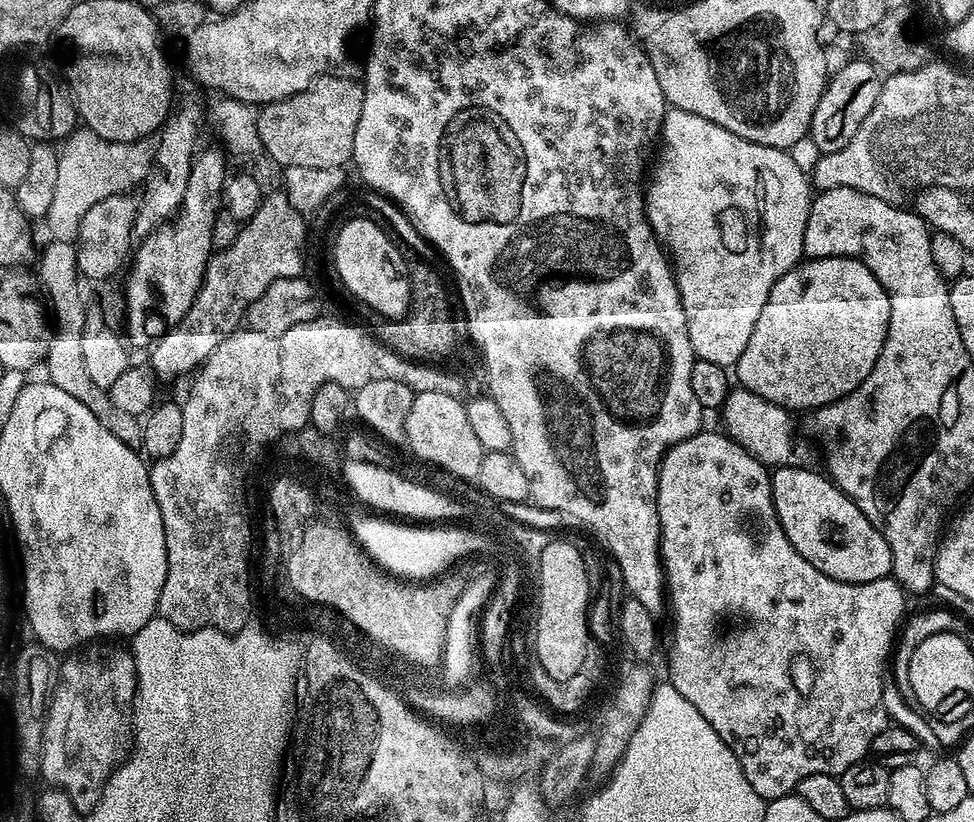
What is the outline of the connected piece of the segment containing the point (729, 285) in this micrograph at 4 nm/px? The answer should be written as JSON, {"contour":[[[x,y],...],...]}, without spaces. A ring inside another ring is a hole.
{"contour":[[[669,107],[665,111],[662,143],[659,148],[660,161],[657,162],[656,169],[654,169],[654,164],[650,172],[650,179],[646,184],[644,213],[648,215],[652,233],[660,241],[670,261],[672,274],[676,278],[682,310],[686,314],[686,330],[690,334],[693,357],[731,369],[738,362],[742,350],[746,350],[746,342],[750,342],[750,334],[758,322],[758,314],[762,314],[762,306],[766,306],[766,298],[770,298],[770,290],[791,268],[795,268],[797,264],[801,263],[804,256],[806,218],[814,199],[814,192],[810,187],[809,177],[795,164],[791,151],[762,146],[750,142],[746,138],[738,138],[738,134],[730,134],[730,130],[726,130],[706,118],[698,118],[698,114],[690,114],[686,110]]]}

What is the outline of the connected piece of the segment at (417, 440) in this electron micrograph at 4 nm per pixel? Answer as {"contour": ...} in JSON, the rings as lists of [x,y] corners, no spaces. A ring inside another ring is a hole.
{"contour":[[[438,393],[413,395],[406,432],[407,447],[412,447],[409,449],[416,459],[432,464],[440,472],[454,474],[459,480],[479,481],[485,450],[470,426],[465,401]]]}

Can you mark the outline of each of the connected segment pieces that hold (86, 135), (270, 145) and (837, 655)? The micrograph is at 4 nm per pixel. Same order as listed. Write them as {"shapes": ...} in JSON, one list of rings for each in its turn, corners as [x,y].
{"shapes":[[[[80,126],[63,141],[62,147],[58,152],[58,182],[54,186],[46,225],[53,241],[72,242],[78,234],[82,214],[86,214],[90,206],[98,206],[98,202],[111,196],[131,193],[135,184],[143,185],[149,179],[154,168],[156,144],[148,138],[129,144],[110,142],[94,138],[90,129]]],[[[348,74],[320,76],[306,90],[259,109],[260,147],[279,166],[344,168],[352,159],[354,130],[362,118],[364,85]]],[[[701,430],[695,436],[686,438],[673,446],[664,455],[664,460],[660,463],[660,473],[658,474],[656,505],[658,506],[658,522],[660,523],[660,559],[664,565],[666,604],[670,609],[670,616],[672,612],[672,641],[668,644],[667,683],[672,684],[674,690],[678,690],[678,694],[682,694],[682,698],[686,698],[686,702],[690,702],[690,706],[694,706],[694,710],[698,710],[698,714],[702,714],[702,718],[706,718],[706,722],[710,722],[710,726],[714,726],[718,738],[722,738],[722,742],[726,746],[730,746],[730,750],[734,750],[734,758],[738,758],[746,782],[750,782],[750,786],[754,786],[754,794],[758,794],[766,802],[777,800],[783,796],[791,796],[795,793],[798,782],[802,782],[802,778],[810,778],[810,774],[830,774],[831,776],[839,777],[840,773],[845,772],[850,766],[861,763],[869,755],[876,735],[883,728],[887,728],[890,723],[888,712],[884,709],[884,680],[886,684],[886,665],[889,663],[890,653],[893,651],[894,641],[898,636],[898,629],[906,616],[906,611],[904,612],[904,599],[906,599],[904,589],[891,578],[866,582],[865,584],[847,584],[822,574],[822,570],[814,570],[814,566],[810,566],[810,562],[806,562],[806,558],[802,558],[802,554],[798,554],[798,550],[794,550],[794,546],[790,546],[790,538],[786,538],[786,534],[782,530],[780,519],[774,506],[774,498],[772,497],[772,477],[769,469],[761,460],[751,456],[741,444],[736,443],[731,436],[723,431],[707,432],[707,430]]]]}

